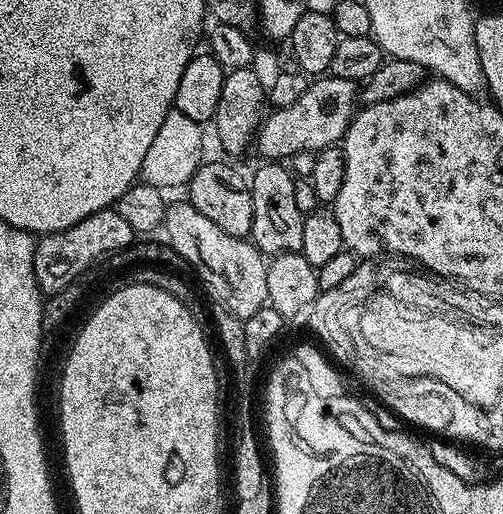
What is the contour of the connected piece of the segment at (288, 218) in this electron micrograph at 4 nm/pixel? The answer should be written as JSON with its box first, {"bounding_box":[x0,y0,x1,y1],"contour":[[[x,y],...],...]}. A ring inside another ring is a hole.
{"bounding_box":[249,162,304,257],"contour":[[[263,162],[252,176],[249,187],[253,198],[253,226],[250,241],[268,257],[283,252],[301,252],[301,226],[304,214],[297,208],[294,186],[296,177],[290,167],[279,162]]]}

